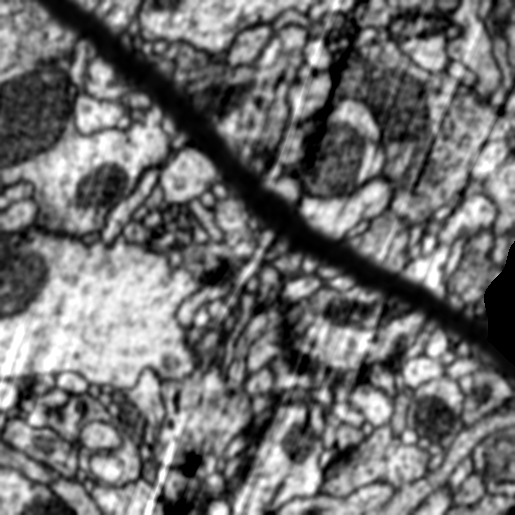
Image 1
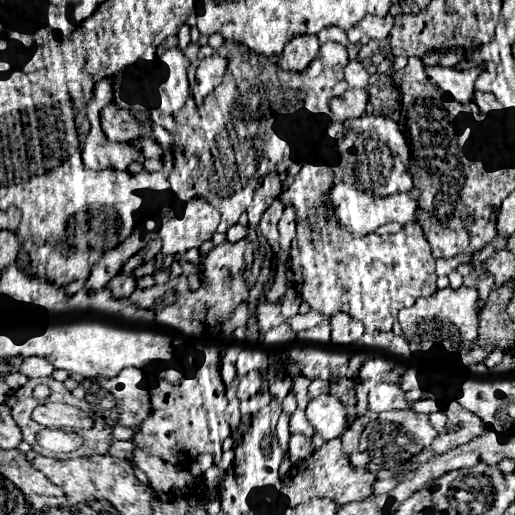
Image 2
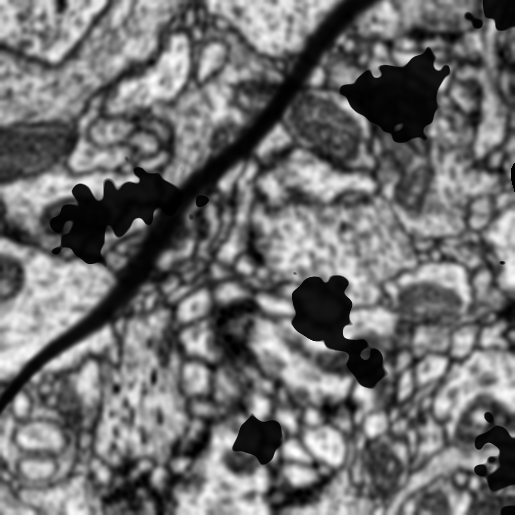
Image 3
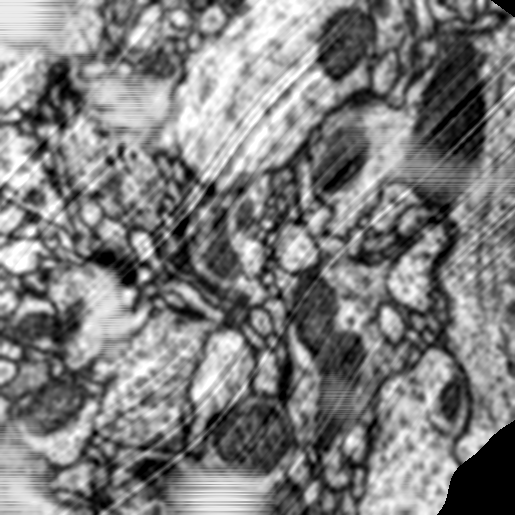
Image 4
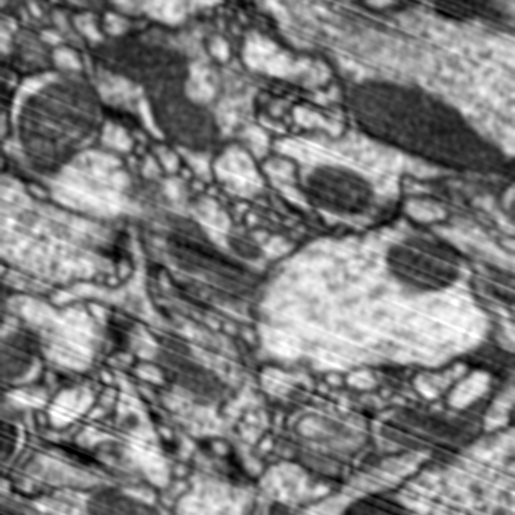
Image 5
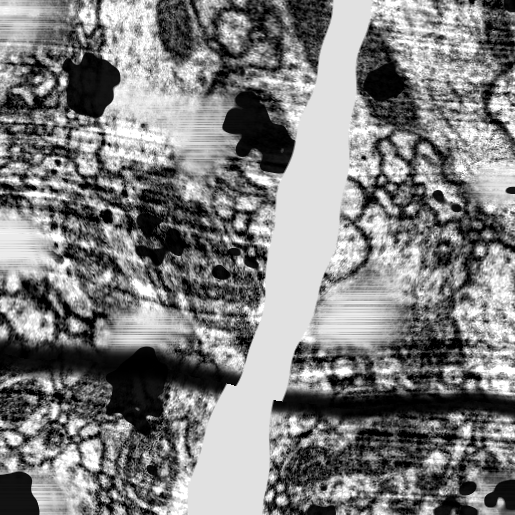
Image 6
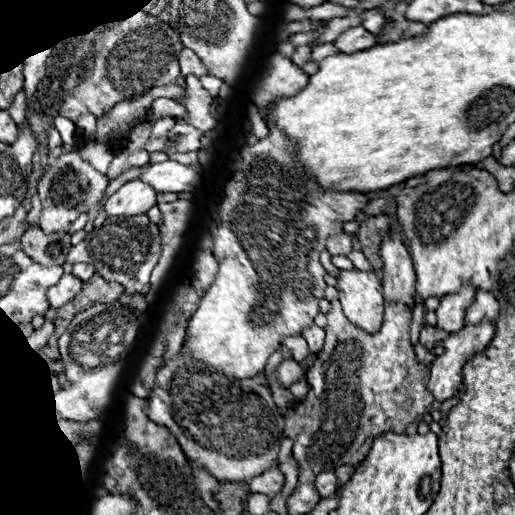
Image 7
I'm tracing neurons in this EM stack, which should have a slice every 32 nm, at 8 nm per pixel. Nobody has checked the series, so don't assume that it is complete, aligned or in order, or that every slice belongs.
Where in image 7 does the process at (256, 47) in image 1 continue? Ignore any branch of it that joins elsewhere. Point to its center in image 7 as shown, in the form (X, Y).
(325, 482)

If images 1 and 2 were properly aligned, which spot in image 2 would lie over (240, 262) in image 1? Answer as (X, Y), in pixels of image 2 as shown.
(227, 312)

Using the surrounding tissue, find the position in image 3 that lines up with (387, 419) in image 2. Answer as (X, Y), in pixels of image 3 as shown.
(378, 445)

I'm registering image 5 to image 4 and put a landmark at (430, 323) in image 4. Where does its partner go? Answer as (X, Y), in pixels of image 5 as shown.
(239, 15)

